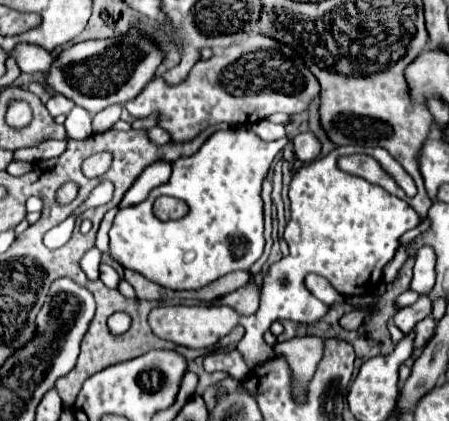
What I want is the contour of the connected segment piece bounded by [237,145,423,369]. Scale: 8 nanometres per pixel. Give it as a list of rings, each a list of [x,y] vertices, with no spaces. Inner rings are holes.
[[[337,147],[327,157],[303,165],[293,175],[289,187],[291,219],[283,233],[289,245],[289,255],[271,265],[265,275],[259,311],[241,319],[245,335],[237,343],[237,351],[243,355],[249,369],[255,369],[275,356],[273,347],[267,345],[263,338],[263,333],[275,319],[315,323],[327,313],[329,307],[321,307],[319,299],[313,297],[303,285],[307,273],[323,275],[337,291],[341,291],[341,295],[371,295],[381,283],[383,267],[393,259],[399,247],[399,237],[423,221],[407,201],[389,195],[379,185],[371,185],[357,175],[341,171],[337,167],[337,159],[353,153],[371,155],[405,193],[415,193],[413,179],[383,147]]]

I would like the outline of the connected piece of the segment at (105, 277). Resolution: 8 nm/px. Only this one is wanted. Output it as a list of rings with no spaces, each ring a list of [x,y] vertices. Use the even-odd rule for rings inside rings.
[[[103,263],[101,265],[101,277],[99,277],[107,287],[111,287],[111,289],[115,289],[117,285],[119,285],[119,273],[111,267],[111,265],[107,265],[107,263]]]

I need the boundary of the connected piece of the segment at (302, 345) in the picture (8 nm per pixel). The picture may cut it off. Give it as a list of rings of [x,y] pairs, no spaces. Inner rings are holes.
[[[293,337],[289,341],[275,345],[277,355],[283,355],[293,373],[293,393],[295,401],[305,401],[309,379],[313,377],[317,363],[323,357],[323,339],[321,337]]]

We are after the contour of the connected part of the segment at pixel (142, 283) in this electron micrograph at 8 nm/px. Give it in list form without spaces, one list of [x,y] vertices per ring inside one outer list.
[[[125,271],[125,279],[129,281],[129,285],[135,289],[137,293],[137,299],[161,299],[161,287],[147,281],[143,275],[135,273],[135,271]]]

